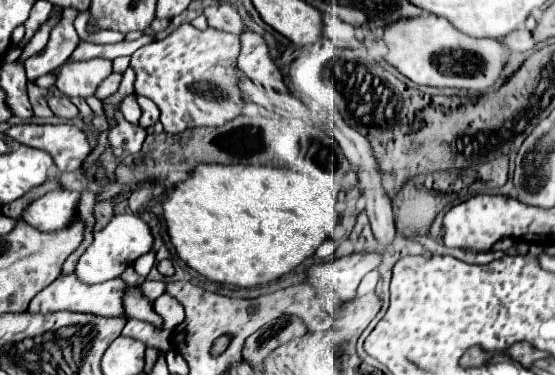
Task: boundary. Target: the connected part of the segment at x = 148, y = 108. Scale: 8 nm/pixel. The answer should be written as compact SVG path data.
M136 95L136 99L138 99L138 103L142 105L142 119L140 119L140 123L144 125L144 127L150 127L152 123L156 123L158 121L158 109L156 109L156 105L150 101L150 99L146 99L146 97L140 97L140 95Z

